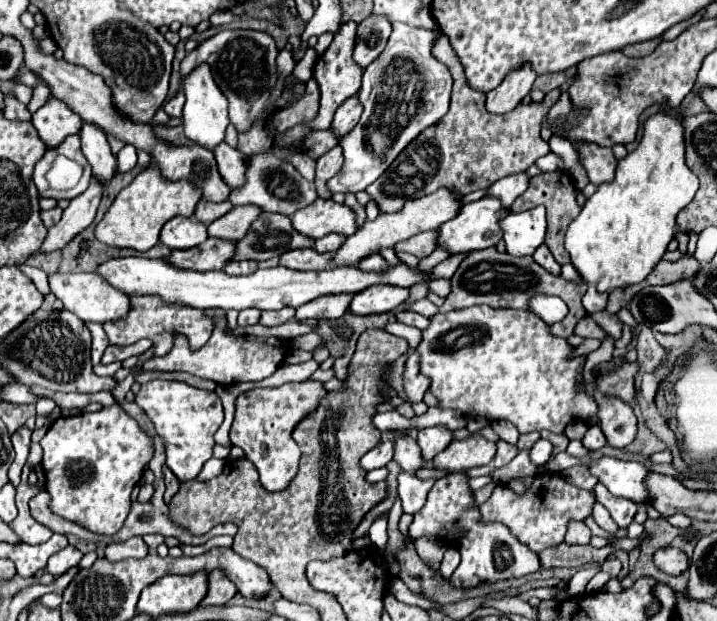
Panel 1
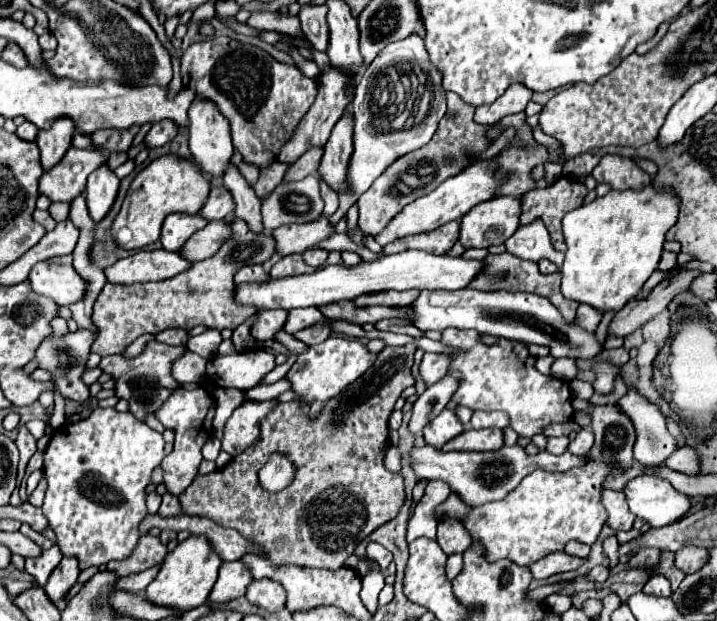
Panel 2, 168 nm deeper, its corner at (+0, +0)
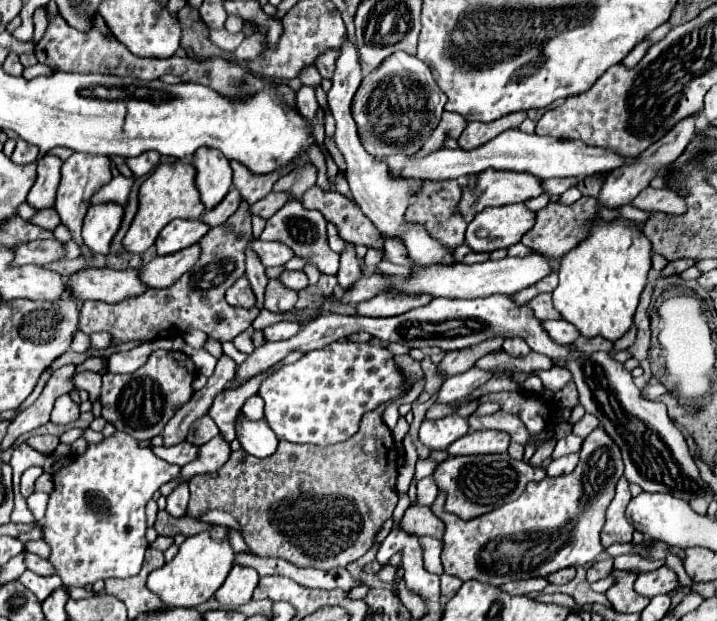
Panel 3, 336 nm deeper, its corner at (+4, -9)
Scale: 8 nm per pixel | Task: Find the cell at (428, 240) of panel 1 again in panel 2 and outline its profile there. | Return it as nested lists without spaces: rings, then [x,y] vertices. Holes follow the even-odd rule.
[[[452,221],[452,223],[446,223],[428,233],[418,233],[418,235],[408,235],[408,237],[396,239],[394,243],[384,247],[384,253],[394,255],[398,251],[420,249],[420,251],[428,251],[434,255],[442,255],[442,253],[448,253],[452,249],[452,245],[458,241],[458,233],[460,233],[460,221]]]

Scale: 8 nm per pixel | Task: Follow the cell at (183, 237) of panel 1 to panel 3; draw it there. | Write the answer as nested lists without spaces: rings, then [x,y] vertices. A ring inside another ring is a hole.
[[[172,220],[156,238],[156,250],[158,256],[174,254],[178,250],[184,250],[196,242],[200,242],[210,226],[206,226],[200,220]]]

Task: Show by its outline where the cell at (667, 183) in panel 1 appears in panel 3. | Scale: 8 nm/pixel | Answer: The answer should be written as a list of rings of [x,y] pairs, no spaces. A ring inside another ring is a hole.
[[[626,218],[610,222],[594,220],[588,236],[560,260],[560,284],[552,292],[554,308],[572,322],[582,336],[602,334],[618,340],[632,324],[638,298],[652,268],[652,242],[642,232],[642,224]]]

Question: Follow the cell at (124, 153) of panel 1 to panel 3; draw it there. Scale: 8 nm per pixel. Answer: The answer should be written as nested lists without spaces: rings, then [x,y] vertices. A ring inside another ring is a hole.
[[[122,174],[114,176],[106,186],[102,186],[102,190],[98,190],[98,194],[94,196],[92,204],[98,204],[98,202],[118,202],[118,204],[126,204],[128,200],[128,194],[130,194],[130,186],[132,186],[132,178],[126,178]]]

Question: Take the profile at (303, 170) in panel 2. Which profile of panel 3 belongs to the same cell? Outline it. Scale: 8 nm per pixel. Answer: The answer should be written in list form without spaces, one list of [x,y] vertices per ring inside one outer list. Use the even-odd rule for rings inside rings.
[[[270,192],[266,198],[262,198],[260,202],[256,202],[252,208],[250,208],[250,212],[252,214],[258,214],[258,216],[262,216],[262,218],[270,218],[272,214],[276,214],[284,204],[286,204],[286,198],[288,198],[288,194],[286,192]]]

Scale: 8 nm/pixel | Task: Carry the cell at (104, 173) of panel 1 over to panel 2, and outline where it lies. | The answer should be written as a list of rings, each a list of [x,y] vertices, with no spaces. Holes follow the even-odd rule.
[[[102,165],[88,177],[86,203],[88,203],[90,217],[96,223],[102,221],[112,209],[114,199],[118,195],[118,187],[120,187],[120,179],[114,175],[112,169],[108,169],[108,165]]]

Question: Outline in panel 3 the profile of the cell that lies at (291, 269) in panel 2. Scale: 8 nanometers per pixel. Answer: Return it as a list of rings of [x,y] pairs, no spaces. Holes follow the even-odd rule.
[[[278,278],[268,280],[266,292],[264,292],[264,308],[272,312],[288,312],[294,308],[298,300],[298,292],[292,288],[286,288]]]

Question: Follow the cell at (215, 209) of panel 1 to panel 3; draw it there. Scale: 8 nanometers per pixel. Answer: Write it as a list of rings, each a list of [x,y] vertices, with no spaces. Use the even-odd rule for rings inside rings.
[[[234,186],[230,188],[230,192],[226,194],[226,198],[218,204],[218,206],[214,206],[212,210],[206,210],[204,214],[202,214],[202,222],[204,224],[208,224],[208,226],[220,226],[222,222],[226,222],[232,214],[234,214],[234,210],[240,206],[240,194],[238,194],[238,190],[234,190]]]

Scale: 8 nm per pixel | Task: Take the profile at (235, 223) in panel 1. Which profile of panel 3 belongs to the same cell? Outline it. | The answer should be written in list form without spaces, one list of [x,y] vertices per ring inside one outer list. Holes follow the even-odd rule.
[[[194,244],[186,250],[180,250],[178,254],[168,256],[156,256],[152,262],[142,266],[142,278],[146,278],[146,284],[150,288],[166,288],[178,282],[182,274],[186,274],[200,258],[202,250],[200,244]]]

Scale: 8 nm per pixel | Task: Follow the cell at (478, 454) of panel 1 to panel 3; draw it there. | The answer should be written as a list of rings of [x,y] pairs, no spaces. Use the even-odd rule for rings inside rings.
[[[480,430],[470,432],[458,438],[452,446],[448,446],[450,456],[468,456],[468,454],[498,454],[506,452],[510,444],[510,436],[500,430]]]

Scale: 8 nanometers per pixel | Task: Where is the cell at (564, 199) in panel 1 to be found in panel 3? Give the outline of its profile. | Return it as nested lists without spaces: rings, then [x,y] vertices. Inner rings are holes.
[[[582,196],[578,202],[566,206],[560,202],[550,202],[546,208],[536,212],[536,224],[528,230],[520,242],[530,246],[532,250],[544,254],[546,258],[562,258],[570,248],[574,248],[584,236],[586,228],[584,222],[596,218],[596,200],[592,196]]]

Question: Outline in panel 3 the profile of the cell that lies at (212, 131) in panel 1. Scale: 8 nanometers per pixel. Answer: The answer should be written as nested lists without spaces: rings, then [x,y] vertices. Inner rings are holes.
[[[202,146],[192,160],[196,168],[196,188],[200,190],[202,204],[206,210],[216,206],[232,186],[232,168],[230,162],[220,150]]]

